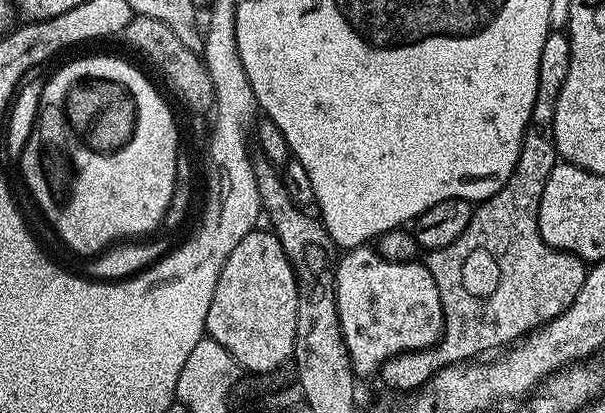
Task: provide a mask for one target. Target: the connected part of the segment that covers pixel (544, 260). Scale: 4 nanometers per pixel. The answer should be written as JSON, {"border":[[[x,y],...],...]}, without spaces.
{"border":[[[561,30],[550,31],[539,54],[535,106],[525,127],[521,153],[511,178],[494,196],[474,207],[467,230],[463,230],[451,246],[428,253],[431,278],[435,278],[435,286],[439,286],[445,331],[432,348],[407,352],[387,361],[379,373],[379,380],[387,387],[407,394],[426,384],[441,368],[484,357],[489,354],[484,352],[492,348],[504,349],[559,318],[559,314],[575,302],[575,294],[583,290],[586,261],[547,246],[539,234],[537,221],[543,186],[547,186],[551,170],[559,163],[553,123],[559,90],[570,66],[568,35]]]}

